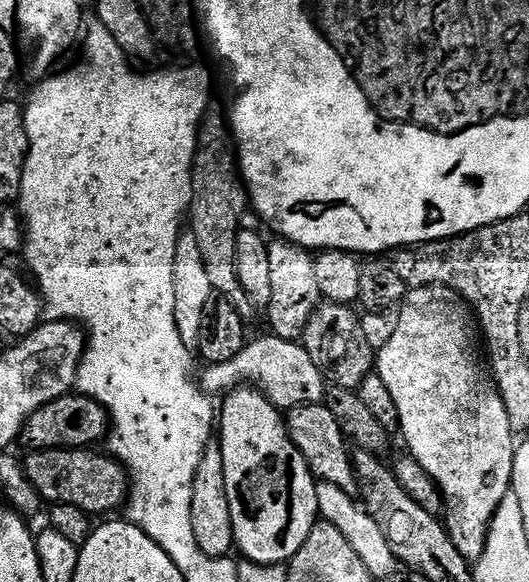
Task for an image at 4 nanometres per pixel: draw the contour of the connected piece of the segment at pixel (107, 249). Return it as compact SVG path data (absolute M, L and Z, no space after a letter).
M97 22L91 24L91 28L88 29L89 27L87 27L84 32L84 40L86 36L86 61L84 61L83 64L76 65L75 68L68 69L67 72L60 73L59 76L54 76L55 74L47 75L45 79L43 79L47 80L31 94L30 101L25 101L24 104L26 129L28 130L28 138L30 139L30 149L26 155L24 178L22 179L22 195L20 197L20 212L24 217L24 253L26 252L26 256L24 255L24 264L35 277L37 277L36 275L42 276L40 288L44 293L44 304L49 311L50 308L54 311L54 313L52 313L53 319L77 322L79 325L84 326L85 331L88 333L86 338L86 351L82 353L82 361L78 367L76 388L81 395L92 398L100 407L105 408L108 413L108 441L110 440L110 448L108 448L109 455L113 456L114 459L126 469L130 478L130 490L128 499L124 505L125 519L129 520L131 524L136 525L140 530L144 530L148 534L148 538L152 538L156 541L156 543L170 555L172 562L181 565L184 560L182 557L182 540L190 542L193 541L194 538L194 531L192 530L192 492L194 490L194 475L197 474L200 462L204 458L208 445L211 443L210 435L212 435L213 432L215 435L216 432L216 404L210 401L213 400L211 393L207 392L206 389L202 387L201 383L195 379L195 357L192 355L191 349L184 346L184 338L180 338L180 330L176 330L176 282L174 281L176 246L178 245L179 238L181 238L183 234L184 221L187 219L190 211L190 200L194 196L194 191L192 190L194 155L198 149L198 130L204 123L204 113L207 111L207 109L205 110L206 103L210 100L210 76L204 69L197 68L194 64L188 65L187 68L170 68L167 72L133 72L128 65L121 64L121 60L124 60L124 53L122 49L119 48L117 42L108 34L108 30L105 26Z

